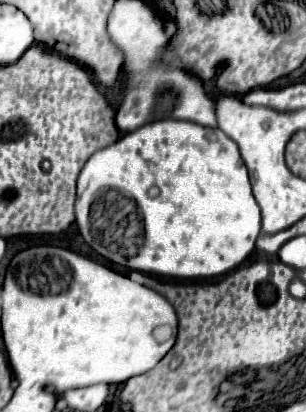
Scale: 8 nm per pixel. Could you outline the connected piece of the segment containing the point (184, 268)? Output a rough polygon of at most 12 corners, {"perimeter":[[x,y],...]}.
{"perimeter":[[162,119],[78,177],[102,257],[182,279],[236,269],[260,207],[238,145]]}

